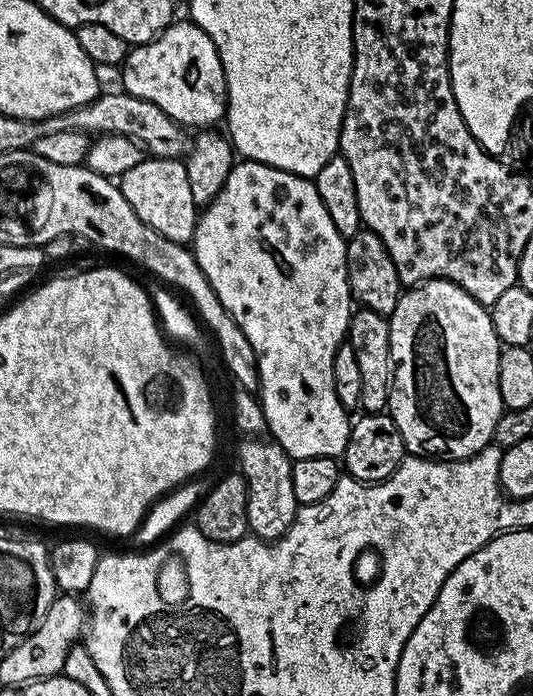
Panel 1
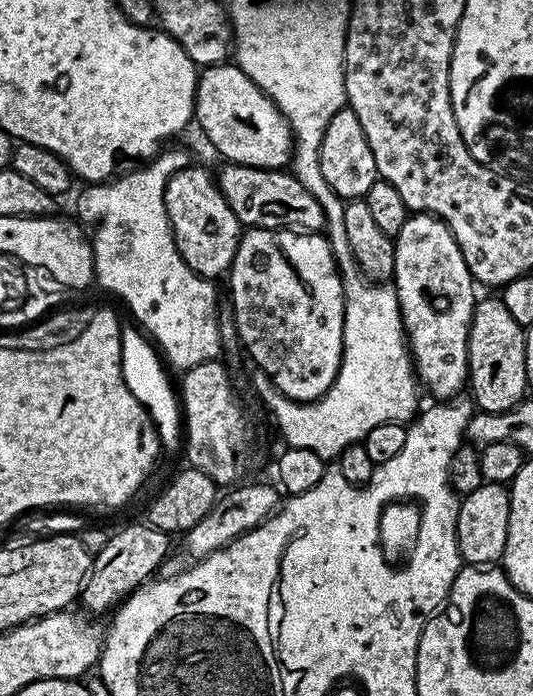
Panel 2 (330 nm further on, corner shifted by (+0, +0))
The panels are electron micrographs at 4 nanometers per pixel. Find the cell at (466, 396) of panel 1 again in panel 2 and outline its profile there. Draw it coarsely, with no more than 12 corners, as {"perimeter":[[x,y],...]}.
{"perimeter":[[427,212],[394,238],[394,287],[416,378],[466,388],[477,289]]}

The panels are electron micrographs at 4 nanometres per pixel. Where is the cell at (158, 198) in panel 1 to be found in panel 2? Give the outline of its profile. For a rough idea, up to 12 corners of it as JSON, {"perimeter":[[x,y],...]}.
{"perimeter":[[213,173],[166,182],[178,254],[205,280],[225,275],[242,225]]}

